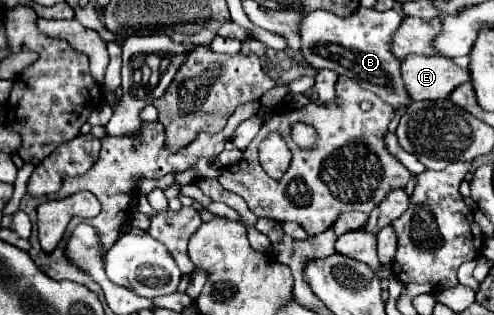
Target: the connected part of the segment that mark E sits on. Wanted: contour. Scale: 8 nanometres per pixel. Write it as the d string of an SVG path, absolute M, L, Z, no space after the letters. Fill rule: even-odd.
M408 55L402 59L402 79L414 101L448 99L454 87L470 81L470 71L440 55Z

